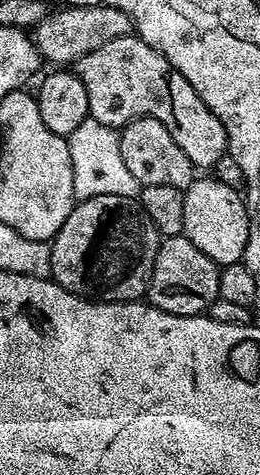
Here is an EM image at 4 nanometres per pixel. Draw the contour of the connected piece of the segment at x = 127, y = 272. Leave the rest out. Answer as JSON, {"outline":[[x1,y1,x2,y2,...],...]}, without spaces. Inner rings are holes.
{"outline":[[115,195,83,199,75,202,72,213,68,213,68,221,60,225,50,243,52,278,73,295,81,295,84,299,100,303,133,303,146,294,152,277,152,265,156,265,159,242,160,236,156,225,152,225,152,217,148,217,148,213,144,213,142,206,134,199]]}

